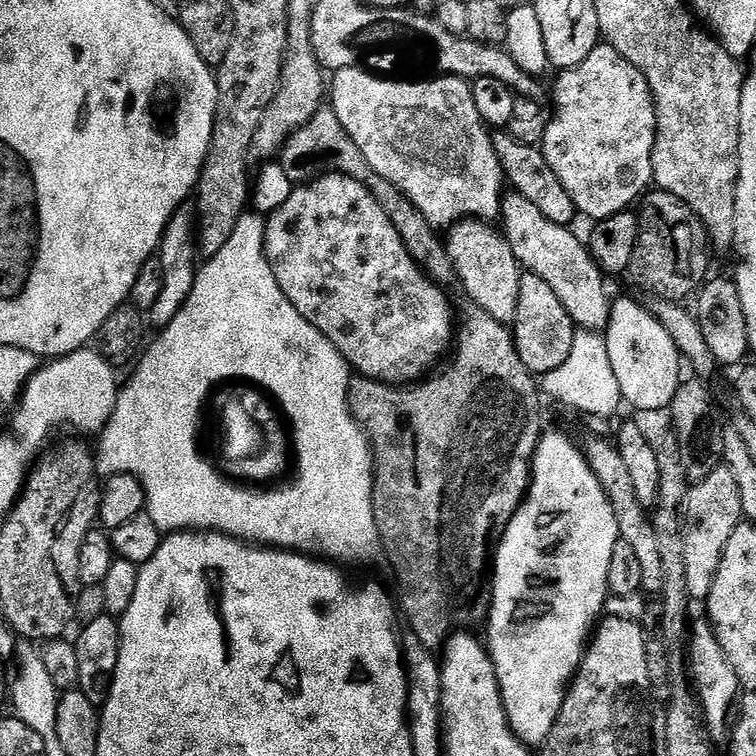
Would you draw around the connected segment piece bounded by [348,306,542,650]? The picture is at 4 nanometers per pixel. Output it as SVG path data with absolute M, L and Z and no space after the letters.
M468 306L468 309L466 309L466 310L465 310L465 312L464 312L464 320L463 320L463 316L462 316L462 323L461 323L461 324L460 324L460 325L459 325L459 328L458 328L458 335L457 335L457 336L456 336L456 337L455 337L455 340L454 340L454 351L453 351L453 352L452 352L452 353L451 353L451 356L450 356L450 359L449 359L449 360L448 360L448 361L447 361L447 363L445 363L445 364L444 364L444 365L443 365L443 367L441 367L441 368L440 368L440 369L439 369L439 370L436 370L436 371L433 371L433 372L432 372L432 373L431 373L431 375L429 375L429 376L428 376L428 377L427 377L427 378L425 378L425 379L423 379L423 380L421 380L421 381L419 381L419 382L417 382L417 383L414 383L414 384L409 384L409 385L407 385L407 386L389 386L389 385L386 385L386 384L383 384L383 383L382 383L382 382L378 382L378 381L377 381L377 380L371 380L371 379L370 379L370 378L366 378L366 377L365 377L365 376L362 376L362 375L357 375L357 376L356 376L356 377L355 377L355 378L352 378L352 379L349 379L349 381L348 381L348 405L349 405L349 406L350 406L350 410L351 410L351 411L352 411L352 416L353 416L353 417L354 417L354 418L355 418L355 420L356 420L356 423L357 423L357 424L359 424L359 425L360 425L360 427L361 427L361 428L363 428L363 429L364 429L364 434L365 434L365 436L367 436L367 437L368 437L368 445L370 445L370 446L371 446L371 447L372 447L372 463L373 463L373 464L375 464L375 466L376 466L376 485L375 485L375 486L374 486L374 490L373 490L373 491L372 491L372 505L373 505L373 506L374 506L374 522L375 522L375 523L376 523L376 525L377 525L377 526L378 526L378 534L379 534L379 535L380 535L380 543L381 543L381 545L382 545L382 552L383 552L383 555L384 555L384 556L385 556L385 557L386 557L386 556L387 556L387 555L388 555L388 560L389 560L389 562L390 562L390 563L392 563L392 568L393 568L393 570L394 570L394 571L396 571L396 578L397 578L397 580L398 580L398 581L399 581L399 582L400 582L400 596L401 596L401 598L402 598L402 600L403 600L403 602L404 602L404 608L403 608L403 604L402 604L402 616L403 616L403 619L404 619L404 616L405 616L405 618L406 618L406 619L408 619L408 624L409 624L409 626L410 626L410 627L412 627L412 632L413 632L413 634L414 634L414 635L416 635L416 636L413 636L413 637L414 637L414 640L415 640L415 643L418 643L418 644L421 644L421 646L423 646L423 648L426 648L426 649L429 649L429 650L440 650L440 649L443 649L443 647L444 647L444 644L445 644L445 643L447 643L447 641L448 641L448 639L450 639L450 637L451 637L451 636L452 636L452 635L454 635L454 634L455 634L455 632L459 632L459 631L461 631L461 630L476 630L476 627L478 627L478 626L479 626L479 624L480 624L480 627L481 627L481 625L483 625L483 624L484 624L484 623L485 623L485 621L487 621L487 619L488 619L488 611L490 611L490 609L492 609L492 581L491 581L491 579L490 579L490 561L491 561L491 560L492 560L492 559L493 559L493 556L494 556L494 545L495 545L495 544L496 544L496 543L497 543L497 542L499 542L499 541L500 541L500 539L502 539L502 537L503 537L503 536L504 536L504 531L505 531L505 530L506 530L506 526L510 526L510 522L511 522L511 521L512 521L512 519L513 519L513 518L514 518L514 514L515 514L515 513L516 513L516 511L518 511L518 510L519 510L519 509L520 509L520 505L521 505L521 504L523 504L523 502L524 502L524 497L525 497L525 496L527 496L527 495L528 495L528 486L529 486L529 484L531 484L531 482L532 482L532 465L533 465L533 462L532 462L532 459L533 459L533 458L534 458L534 454L535 454L535 453L536 453L536 447L537 447L537 446L539 446L539 445L540 445L540 437L541 437L541 435L542 435L542 427L541 427L541 428L540 428L540 398L541 398L541 399L542 399L542 392L541 392L541 389L540 389L540 388L539 388L539 387L538 387L538 380L537 380L537 377L535 377L535 376L533 376L533 374L532 374L532 372L531 372L531 371L530 371L530 370L526 370L526 366L522 366L522 358L518 358L518 350L517 350L517 349L516 349L516 341L515 341L515 340L513 340L513 338L512 338L512 330L511 330L511 327L509 327L509 325L506 325L506 324L499 324L499 323L498 323L498 321L496 321L496 320L495 320L495 319L494 319L494 318L490 318L490 314L486 314L486 310L482 310L482 309L481 309L481 308L478 308L478 307L475 307L475 306Z

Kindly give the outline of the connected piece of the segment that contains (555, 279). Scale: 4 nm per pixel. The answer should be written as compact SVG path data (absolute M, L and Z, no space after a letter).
M509 191L500 201L499 223L521 269L532 272L553 288L577 329L603 333L608 327L608 315L612 313L610 295L604 285L606 277L593 262L585 241L581 237L579 240L571 232L571 227L550 222L550 218L539 212L527 198L522 198L522 194L513 191Z

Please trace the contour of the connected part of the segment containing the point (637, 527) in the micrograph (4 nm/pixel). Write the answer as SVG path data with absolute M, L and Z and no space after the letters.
M592 436L585 444L582 444L582 453L588 465L594 470L595 477L598 478L598 482L611 504L611 509L614 510L621 539L629 542L630 546L634 548L634 554L637 555L638 562L641 563L642 590L647 595L661 595L664 588L664 572L658 538L653 528L651 515L635 497L631 475L628 473L627 465L624 465L622 454L618 453L616 446L609 439L606 441L598 436Z

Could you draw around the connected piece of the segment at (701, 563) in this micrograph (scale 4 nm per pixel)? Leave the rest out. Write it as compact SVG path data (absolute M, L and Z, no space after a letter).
M723 466L715 468L706 478L695 481L686 495L685 544L686 586L693 601L707 601L724 557L730 534L745 519L742 498L738 494L738 481Z

